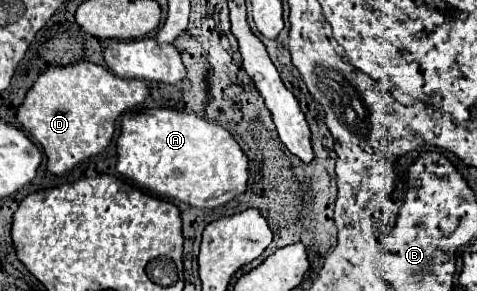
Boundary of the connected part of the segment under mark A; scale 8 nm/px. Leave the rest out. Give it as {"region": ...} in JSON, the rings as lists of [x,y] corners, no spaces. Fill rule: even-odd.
{"region":[[[176,109],[128,111],[122,117],[116,151],[118,173],[164,199],[212,209],[226,205],[246,191],[248,157],[224,127],[196,113]]]}

